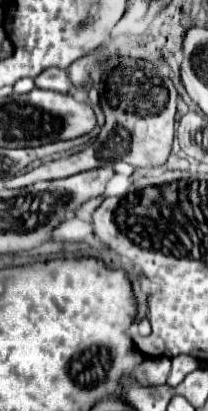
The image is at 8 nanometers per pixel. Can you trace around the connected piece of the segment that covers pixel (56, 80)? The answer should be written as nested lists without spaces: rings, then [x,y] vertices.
[[[62,68],[44,70],[42,74],[38,74],[38,76],[34,78],[34,84],[36,84],[36,88],[54,90],[54,92],[68,92],[68,88],[70,88],[68,74],[66,74],[66,70],[62,70]]]

